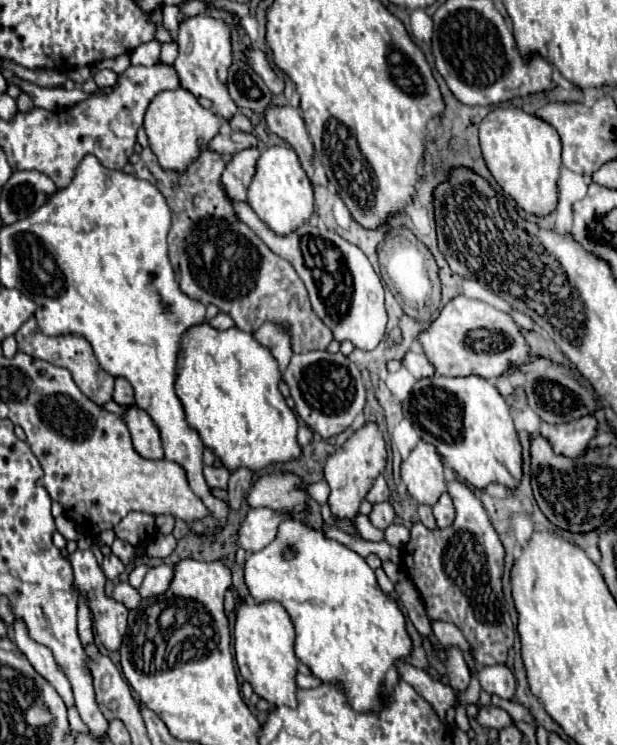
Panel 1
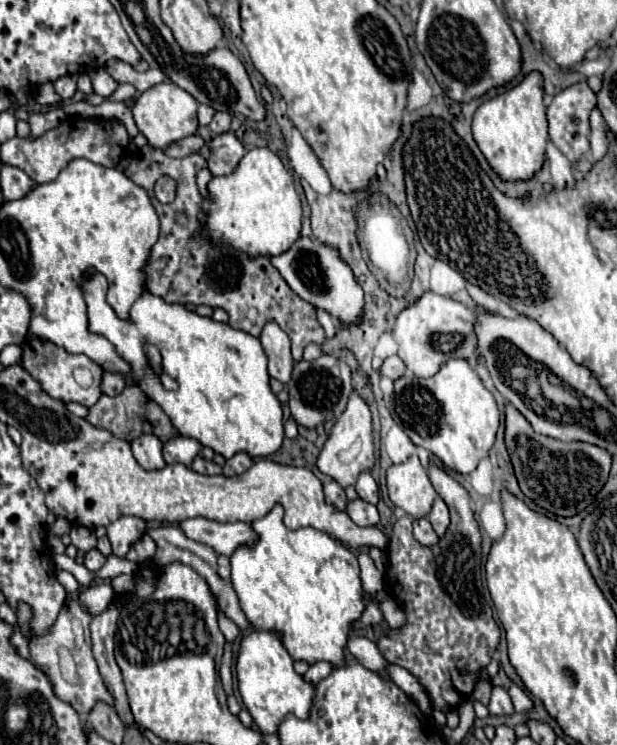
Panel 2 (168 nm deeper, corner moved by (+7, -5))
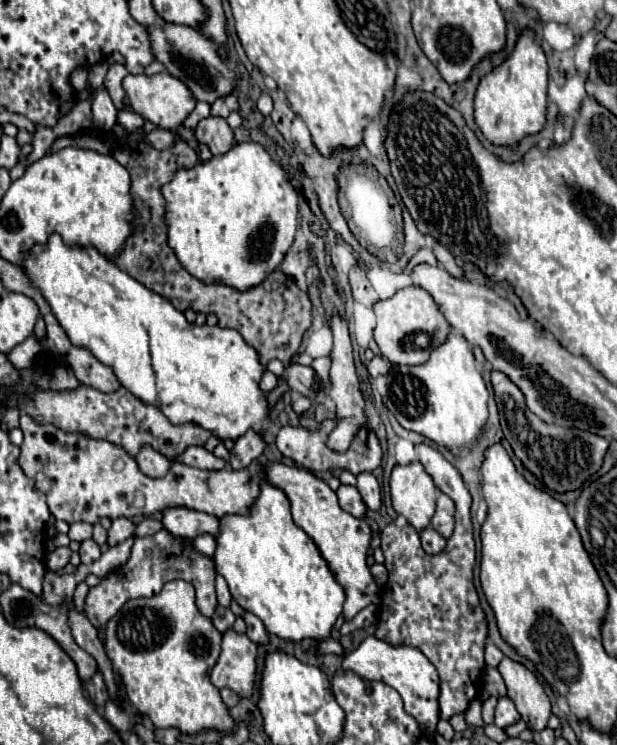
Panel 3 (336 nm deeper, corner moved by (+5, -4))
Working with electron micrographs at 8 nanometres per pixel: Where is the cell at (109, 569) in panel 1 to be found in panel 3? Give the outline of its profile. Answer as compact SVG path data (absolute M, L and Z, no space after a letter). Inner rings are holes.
M84 540L82 542L82 548L80 548L80 558L82 558L82 564L90 564L94 560L100 558L100 548L94 540Z

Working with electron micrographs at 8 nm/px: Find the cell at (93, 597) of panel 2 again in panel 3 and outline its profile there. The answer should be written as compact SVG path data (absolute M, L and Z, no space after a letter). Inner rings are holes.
M80 582L78 586L76 586L76 590L74 590L74 608L76 608L76 612L84 612L84 600L86 600L86 596L88 596L88 584L86 582Z

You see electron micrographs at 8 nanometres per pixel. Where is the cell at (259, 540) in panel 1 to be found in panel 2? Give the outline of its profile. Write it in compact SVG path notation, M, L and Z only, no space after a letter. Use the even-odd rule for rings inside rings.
M192 517L180 521L180 529L192 541L212 547L218 555L230 555L238 545L254 541L254 531L248 523L218 523L206 517Z

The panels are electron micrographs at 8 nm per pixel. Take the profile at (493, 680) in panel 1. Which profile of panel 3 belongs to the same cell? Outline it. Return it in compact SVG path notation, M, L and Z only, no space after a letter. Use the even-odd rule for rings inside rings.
M502 696L498 698L498 706L496 706L496 714L494 714L494 724L498 728L504 728L504 726L510 726L514 724L516 720L520 720L520 714L516 710L516 706L512 704L512 700L508 696Z

